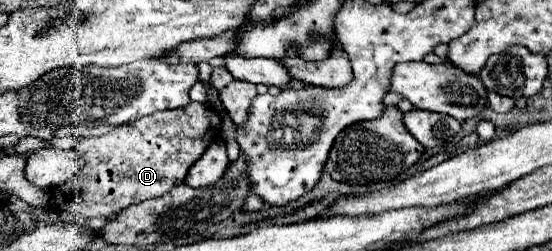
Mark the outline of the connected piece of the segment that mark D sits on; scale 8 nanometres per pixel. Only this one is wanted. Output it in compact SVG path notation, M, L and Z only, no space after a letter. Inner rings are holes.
M190 102L184 108L162 110L162 112L144 116L132 124L114 128L108 134L98 136L98 138L82 138L76 150L84 156L84 168L76 176L72 176L72 180L62 184L60 190L74 194L74 198L78 200L78 208L80 208L78 214L84 218L110 216L122 210L124 206L130 206L130 204L136 204L148 198L164 196L172 186L176 186L176 182L184 182L188 168L196 162L196 158L200 158L200 152L212 140L218 138L218 126L220 126L218 114L212 108L206 108L206 112L202 108L206 108L206 104Z

